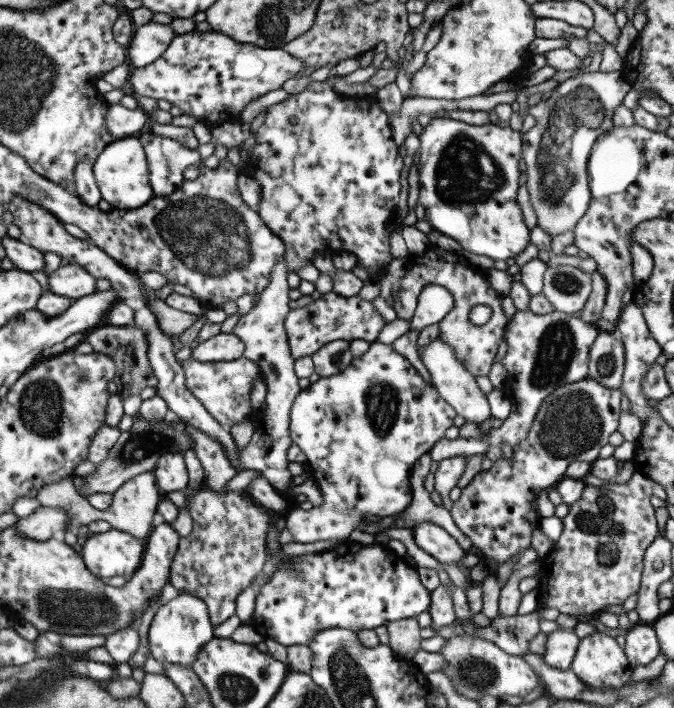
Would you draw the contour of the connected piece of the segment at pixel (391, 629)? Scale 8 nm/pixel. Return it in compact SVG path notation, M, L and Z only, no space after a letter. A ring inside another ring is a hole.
M416 617L393 620L385 626L388 634L388 647L395 655L411 660L420 649L421 636Z

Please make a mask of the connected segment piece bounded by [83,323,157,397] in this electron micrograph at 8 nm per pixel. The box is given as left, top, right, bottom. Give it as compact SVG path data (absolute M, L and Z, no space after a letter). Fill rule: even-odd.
M104 323L87 330L83 340L92 346L92 352L105 354L113 360L115 374L112 381L115 383L116 394L119 397L139 395L141 389L157 385L156 376L153 374L147 358L147 341L145 341L143 329L128 325L113 327Z

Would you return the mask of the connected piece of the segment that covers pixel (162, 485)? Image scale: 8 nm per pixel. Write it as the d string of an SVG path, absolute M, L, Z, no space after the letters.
M179 453L163 454L152 470L156 486L163 492L183 491L187 484L186 468Z

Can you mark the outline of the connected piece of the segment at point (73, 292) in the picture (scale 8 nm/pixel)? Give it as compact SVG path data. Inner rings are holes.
M68 263L47 274L49 291L71 300L95 291L95 277L77 264Z

